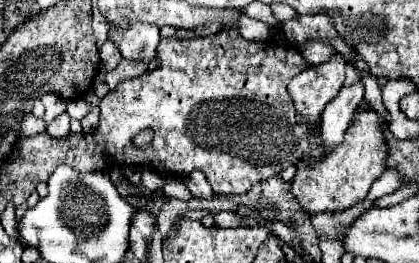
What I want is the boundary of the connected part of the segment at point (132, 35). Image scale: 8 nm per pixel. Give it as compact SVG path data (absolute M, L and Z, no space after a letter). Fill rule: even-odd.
M131 24L127 30L119 30L115 26L109 28L109 40L117 44L125 60L149 62L155 58L157 44L161 40L159 28L155 24Z

